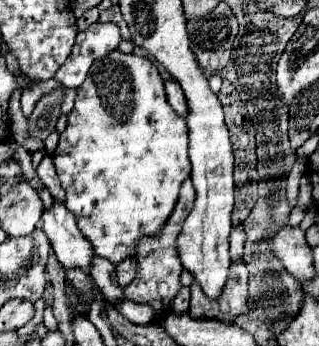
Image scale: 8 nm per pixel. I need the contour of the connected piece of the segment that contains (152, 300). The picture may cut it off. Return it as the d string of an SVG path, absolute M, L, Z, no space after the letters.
M187 177L181 185L181 193L179 193L179 199L175 203L175 209L173 213L169 215L169 219L165 221L165 225L161 227L161 231L157 235L147 235L147 237L141 237L137 241L137 253L135 253L135 261L137 261L137 275L135 279L123 289L123 295L125 299L129 301L135 301L135 303L145 303L145 305L151 305L155 307L155 321L153 323L161 323L163 317L169 313L169 307L175 299L175 295L179 293L181 289L181 281L179 281L179 273L181 273L181 261L177 259L177 245L175 245L175 239L183 227L183 219L191 213L193 209L193 201L195 201L195 191L193 191L193 185L191 185L191 179Z

